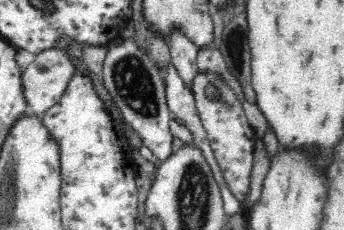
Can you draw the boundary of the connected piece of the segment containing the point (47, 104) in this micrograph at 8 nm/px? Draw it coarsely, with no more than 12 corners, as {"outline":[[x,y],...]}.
{"outline":[[72,50],[37,54],[23,73],[29,111],[42,116],[75,76]]}

